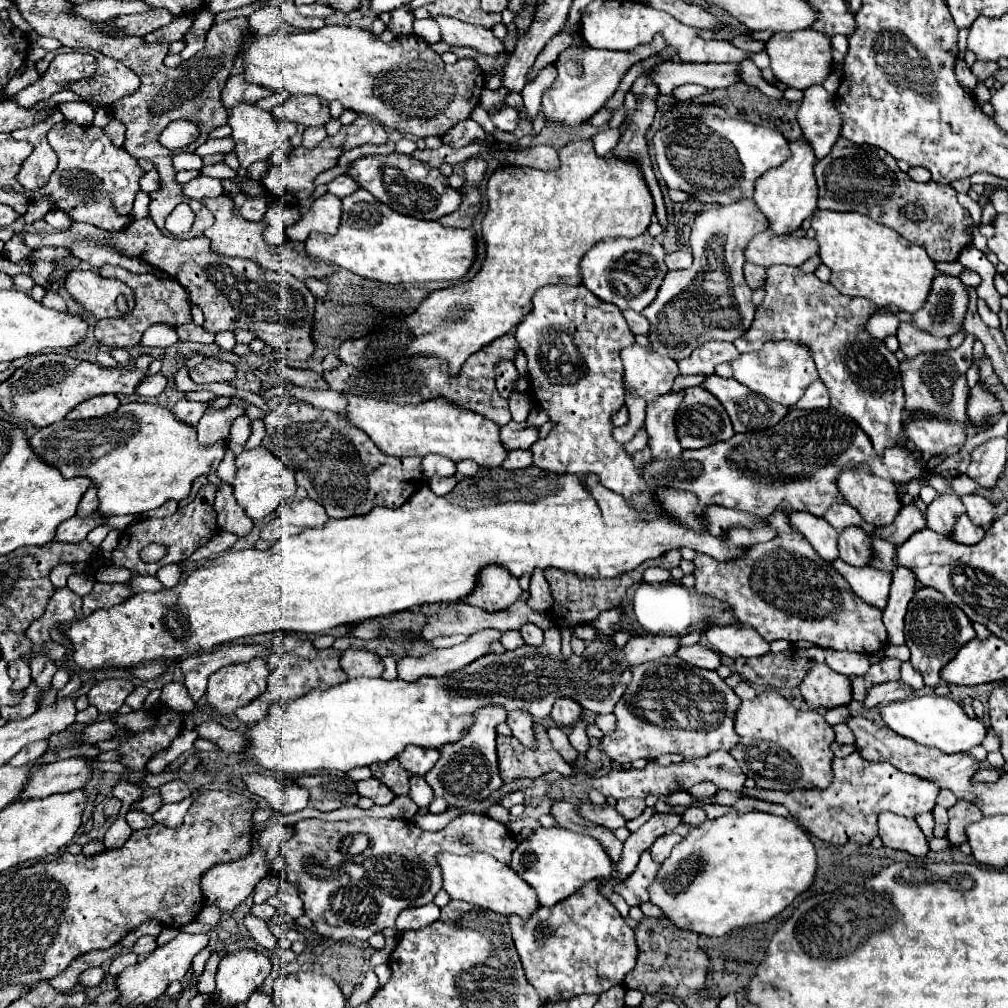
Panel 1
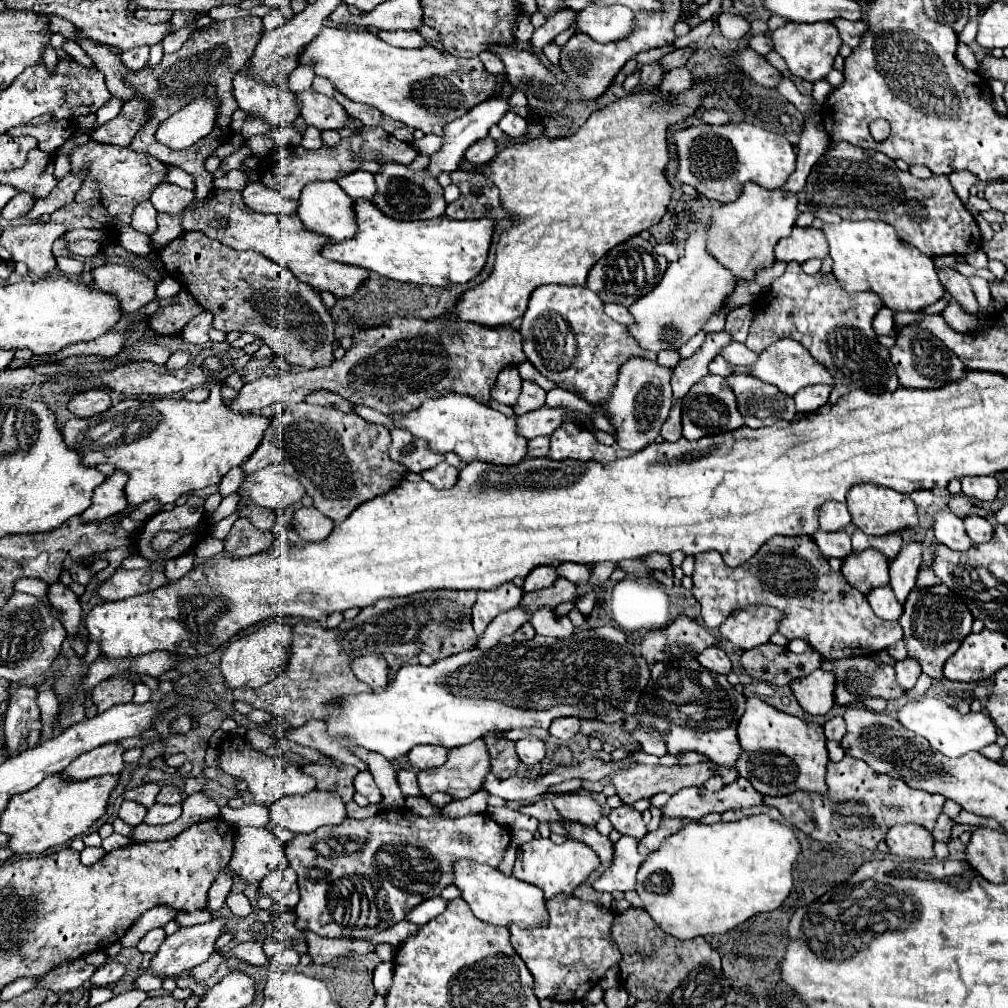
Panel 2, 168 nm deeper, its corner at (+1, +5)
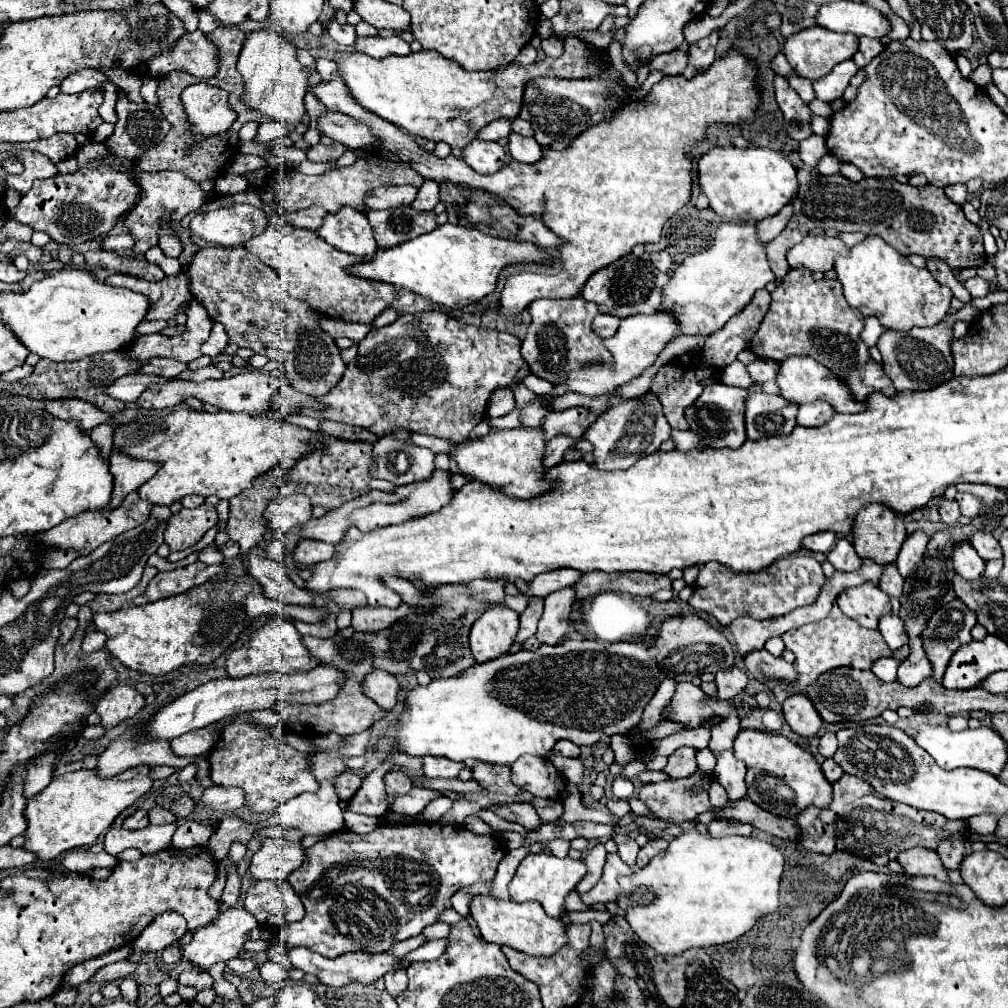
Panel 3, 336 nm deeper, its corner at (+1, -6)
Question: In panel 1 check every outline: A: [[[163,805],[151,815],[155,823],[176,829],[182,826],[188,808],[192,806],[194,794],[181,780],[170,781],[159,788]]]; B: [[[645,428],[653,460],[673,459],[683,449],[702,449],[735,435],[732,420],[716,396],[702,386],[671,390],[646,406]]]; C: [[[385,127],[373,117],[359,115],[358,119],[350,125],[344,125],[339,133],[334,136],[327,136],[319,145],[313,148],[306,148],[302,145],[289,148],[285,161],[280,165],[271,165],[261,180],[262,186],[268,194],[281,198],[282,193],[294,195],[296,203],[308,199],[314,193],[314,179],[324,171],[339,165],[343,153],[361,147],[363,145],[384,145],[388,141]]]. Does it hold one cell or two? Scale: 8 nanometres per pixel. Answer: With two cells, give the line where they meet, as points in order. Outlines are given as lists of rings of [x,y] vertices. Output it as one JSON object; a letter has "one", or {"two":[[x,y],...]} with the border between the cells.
{"A":{"two":[[192,797],[177,801],[163,804]]},"B":{"two":[[686,389],[674,417],[676,438],[683,448]]},"C":"one"}

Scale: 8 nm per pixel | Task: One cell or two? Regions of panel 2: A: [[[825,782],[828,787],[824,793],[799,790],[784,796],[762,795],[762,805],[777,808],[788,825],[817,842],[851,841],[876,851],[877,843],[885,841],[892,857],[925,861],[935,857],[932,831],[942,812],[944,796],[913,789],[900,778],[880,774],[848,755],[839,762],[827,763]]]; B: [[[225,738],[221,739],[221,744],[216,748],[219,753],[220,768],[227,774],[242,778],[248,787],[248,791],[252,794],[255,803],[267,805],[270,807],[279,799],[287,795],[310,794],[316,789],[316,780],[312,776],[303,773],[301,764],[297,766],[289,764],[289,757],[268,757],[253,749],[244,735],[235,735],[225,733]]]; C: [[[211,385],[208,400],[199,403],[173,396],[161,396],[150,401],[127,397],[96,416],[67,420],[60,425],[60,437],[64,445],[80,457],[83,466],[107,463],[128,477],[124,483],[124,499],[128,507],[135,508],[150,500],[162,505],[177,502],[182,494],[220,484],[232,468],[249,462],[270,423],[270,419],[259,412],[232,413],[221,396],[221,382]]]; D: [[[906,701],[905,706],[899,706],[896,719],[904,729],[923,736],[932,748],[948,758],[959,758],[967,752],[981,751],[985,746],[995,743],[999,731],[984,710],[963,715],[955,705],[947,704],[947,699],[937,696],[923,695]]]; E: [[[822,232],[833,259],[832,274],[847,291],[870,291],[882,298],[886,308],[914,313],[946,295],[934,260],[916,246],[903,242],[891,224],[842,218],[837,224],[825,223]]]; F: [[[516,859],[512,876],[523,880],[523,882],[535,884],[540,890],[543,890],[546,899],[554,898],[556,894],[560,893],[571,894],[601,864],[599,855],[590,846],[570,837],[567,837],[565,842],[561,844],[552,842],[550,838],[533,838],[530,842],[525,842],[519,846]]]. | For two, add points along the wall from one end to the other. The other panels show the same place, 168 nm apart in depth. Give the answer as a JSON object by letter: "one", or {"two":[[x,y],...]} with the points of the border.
{"A":{"two":[[931,831],[917,823],[895,823],[884,835],[884,840]]},"B":"one","C":"one","D":"one","E":"one","F":"one"}

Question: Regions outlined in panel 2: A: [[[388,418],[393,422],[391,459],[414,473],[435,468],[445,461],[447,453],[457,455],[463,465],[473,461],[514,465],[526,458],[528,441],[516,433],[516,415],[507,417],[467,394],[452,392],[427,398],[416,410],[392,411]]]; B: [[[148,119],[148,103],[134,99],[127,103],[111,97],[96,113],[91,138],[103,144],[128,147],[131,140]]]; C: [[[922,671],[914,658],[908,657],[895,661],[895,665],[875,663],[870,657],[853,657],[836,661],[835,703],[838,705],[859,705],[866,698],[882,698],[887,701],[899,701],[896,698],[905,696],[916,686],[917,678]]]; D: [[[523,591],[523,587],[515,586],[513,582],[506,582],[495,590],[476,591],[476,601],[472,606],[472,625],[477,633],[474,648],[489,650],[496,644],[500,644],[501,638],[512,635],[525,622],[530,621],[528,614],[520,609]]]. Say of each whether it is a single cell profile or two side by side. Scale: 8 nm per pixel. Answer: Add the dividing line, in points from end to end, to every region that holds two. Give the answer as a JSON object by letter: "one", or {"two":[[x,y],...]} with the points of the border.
{"A":{"two":[[392,429],[405,429],[414,437],[421,439],[429,449],[444,455]]},"B":{"two":[[123,103],[113,117],[94,129]]},"C":{"two":[[894,666],[895,681],[905,693]]},"D":{"two":[[519,605],[499,613],[477,635]]}}

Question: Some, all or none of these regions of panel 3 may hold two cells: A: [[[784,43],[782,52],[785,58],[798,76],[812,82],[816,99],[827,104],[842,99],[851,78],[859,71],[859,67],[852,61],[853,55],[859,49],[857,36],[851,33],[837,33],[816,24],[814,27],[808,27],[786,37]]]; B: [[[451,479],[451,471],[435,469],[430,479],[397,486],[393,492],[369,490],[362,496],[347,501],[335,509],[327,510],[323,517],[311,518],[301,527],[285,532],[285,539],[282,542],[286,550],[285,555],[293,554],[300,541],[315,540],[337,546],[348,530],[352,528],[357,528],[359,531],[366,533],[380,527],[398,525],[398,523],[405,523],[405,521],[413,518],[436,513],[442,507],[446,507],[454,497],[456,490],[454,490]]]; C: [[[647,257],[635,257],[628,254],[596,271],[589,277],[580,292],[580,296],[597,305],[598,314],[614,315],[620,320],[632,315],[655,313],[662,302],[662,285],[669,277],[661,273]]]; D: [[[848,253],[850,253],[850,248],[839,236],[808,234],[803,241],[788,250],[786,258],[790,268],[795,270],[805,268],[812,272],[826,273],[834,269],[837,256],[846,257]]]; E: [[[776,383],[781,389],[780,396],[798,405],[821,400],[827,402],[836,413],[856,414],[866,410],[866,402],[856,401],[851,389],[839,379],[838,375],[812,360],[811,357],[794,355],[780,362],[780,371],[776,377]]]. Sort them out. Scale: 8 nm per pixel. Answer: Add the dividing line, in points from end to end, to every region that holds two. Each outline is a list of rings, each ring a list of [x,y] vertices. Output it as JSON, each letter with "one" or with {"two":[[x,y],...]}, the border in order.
{"A":{"two":[[851,59],[840,60],[813,82]]},"B":"one","C":"one","D":"one","E":"one"}

